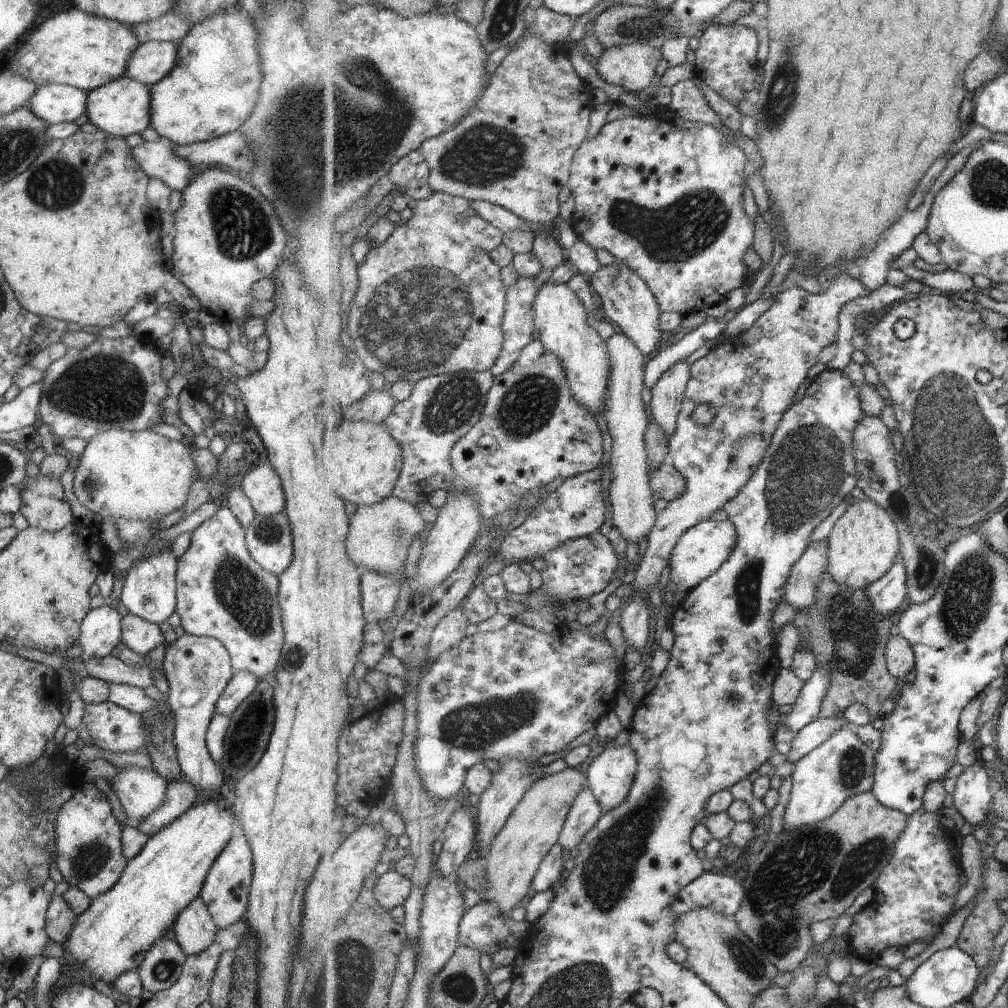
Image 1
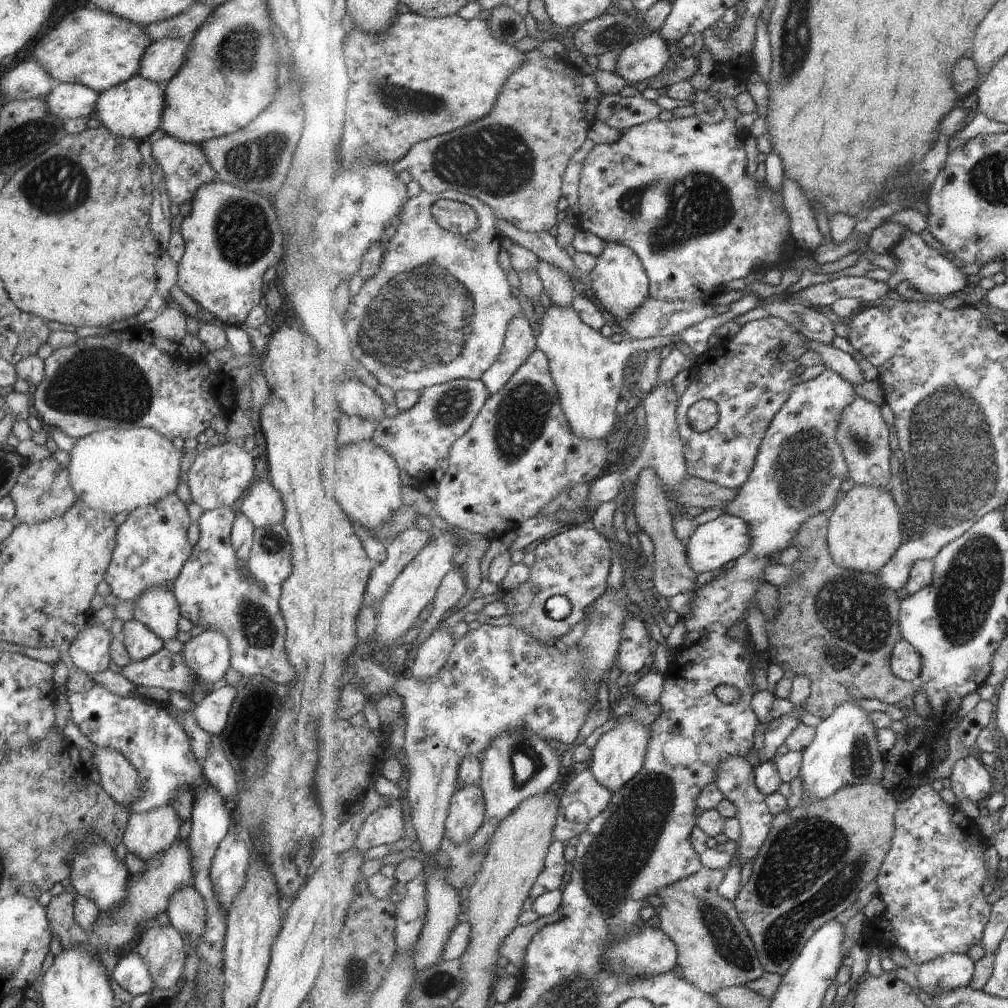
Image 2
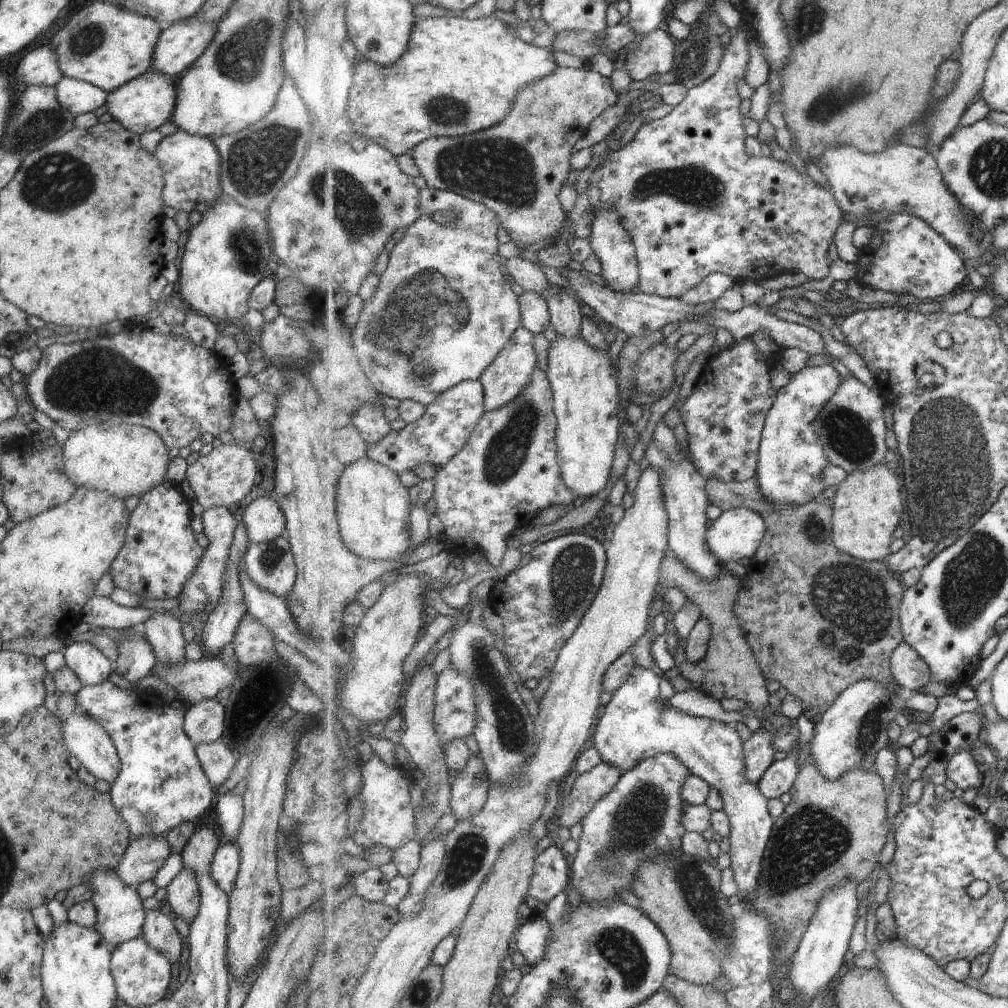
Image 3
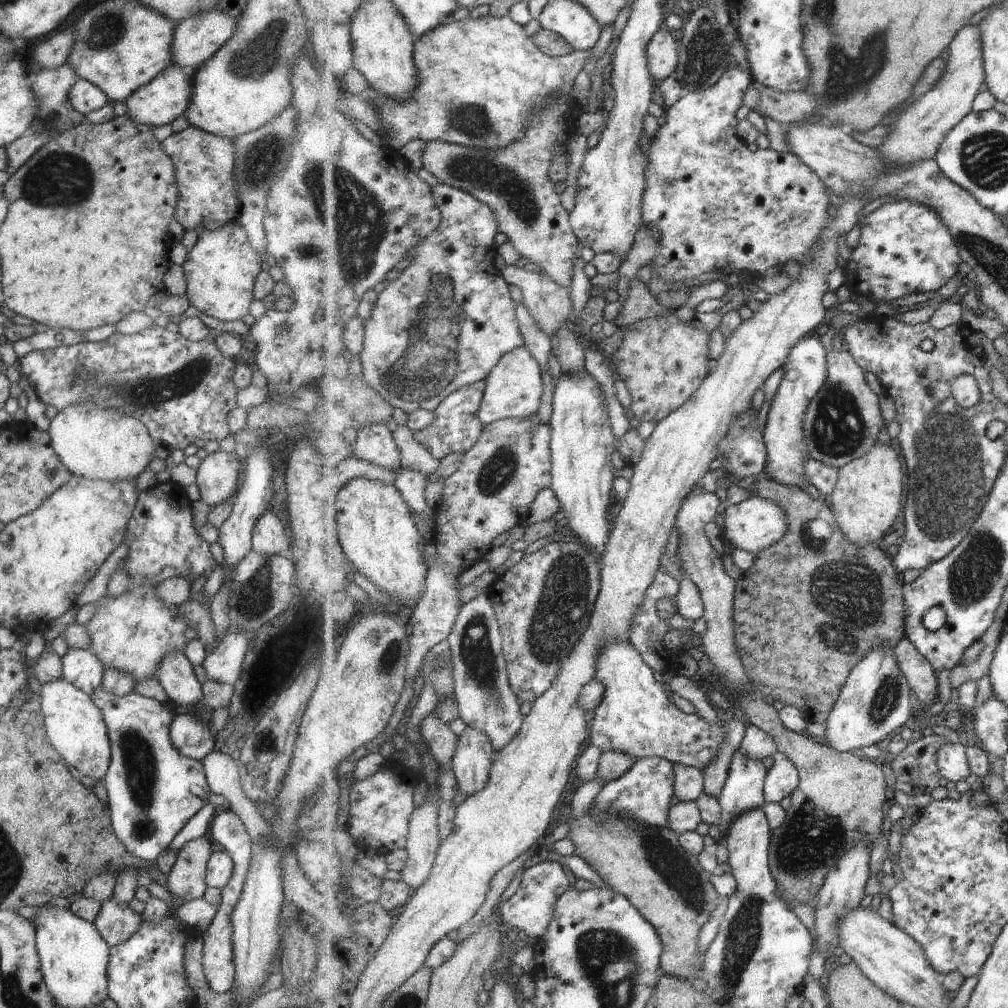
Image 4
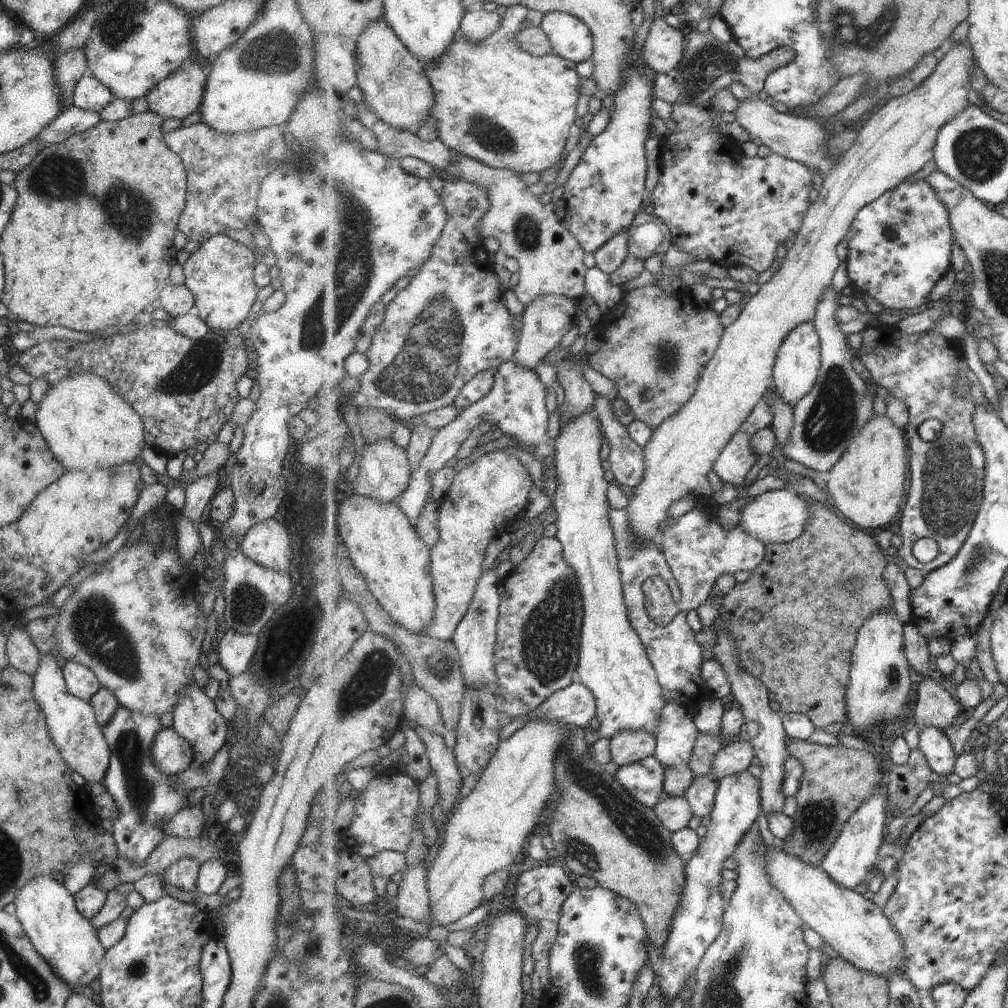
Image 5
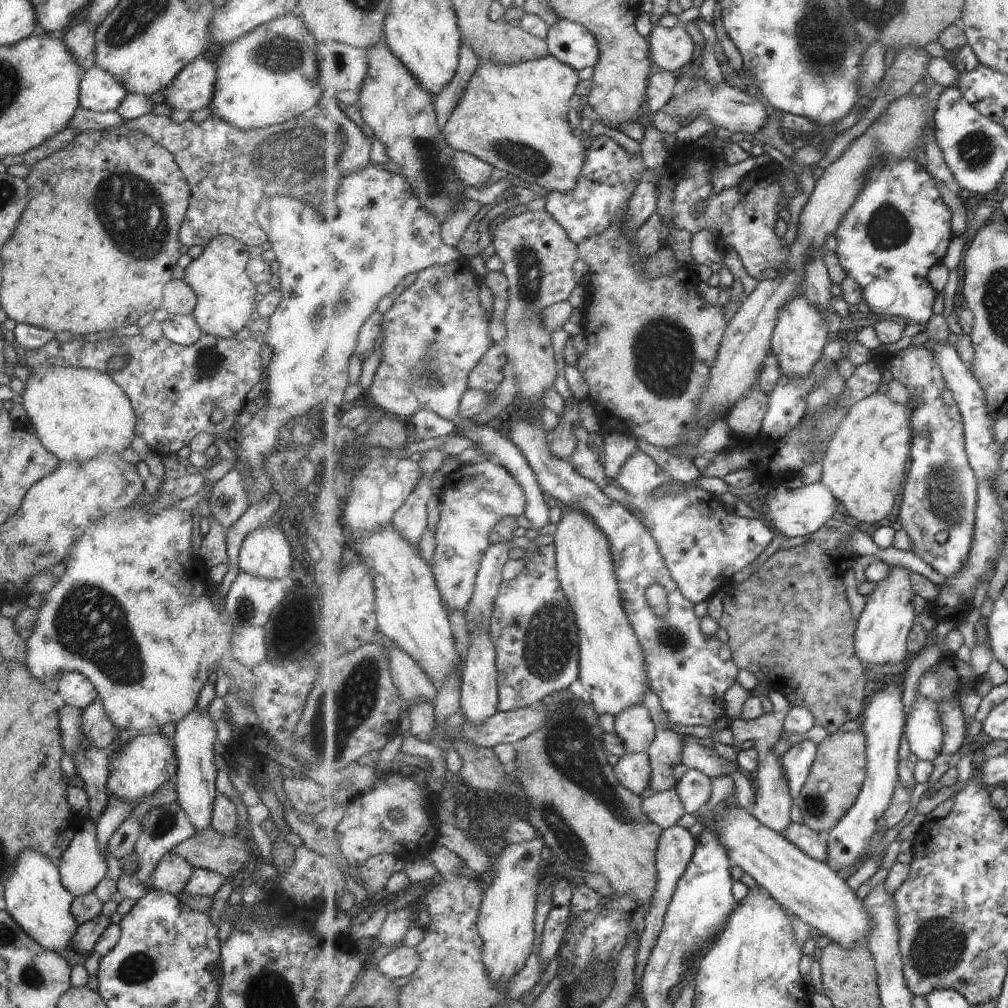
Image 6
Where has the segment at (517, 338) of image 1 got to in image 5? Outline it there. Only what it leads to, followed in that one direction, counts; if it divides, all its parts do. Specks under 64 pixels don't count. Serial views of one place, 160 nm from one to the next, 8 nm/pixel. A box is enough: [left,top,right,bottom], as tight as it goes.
[399,361,554,524]

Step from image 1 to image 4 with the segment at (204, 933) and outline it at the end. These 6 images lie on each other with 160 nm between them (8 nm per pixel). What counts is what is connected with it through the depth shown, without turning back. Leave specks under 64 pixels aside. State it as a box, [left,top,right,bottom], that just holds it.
[165,837,211,902]

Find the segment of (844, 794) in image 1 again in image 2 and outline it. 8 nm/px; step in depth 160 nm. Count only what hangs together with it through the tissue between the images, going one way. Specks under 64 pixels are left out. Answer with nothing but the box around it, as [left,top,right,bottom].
[801,701,885,799]

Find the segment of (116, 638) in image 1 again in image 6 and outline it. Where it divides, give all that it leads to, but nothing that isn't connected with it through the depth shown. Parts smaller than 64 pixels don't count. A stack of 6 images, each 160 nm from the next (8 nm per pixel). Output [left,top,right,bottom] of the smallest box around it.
[57,672,95,710]

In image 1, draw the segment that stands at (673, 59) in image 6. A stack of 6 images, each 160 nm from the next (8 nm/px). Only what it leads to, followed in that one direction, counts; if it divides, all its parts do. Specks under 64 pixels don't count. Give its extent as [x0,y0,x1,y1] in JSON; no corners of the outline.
[595,44,663,92]

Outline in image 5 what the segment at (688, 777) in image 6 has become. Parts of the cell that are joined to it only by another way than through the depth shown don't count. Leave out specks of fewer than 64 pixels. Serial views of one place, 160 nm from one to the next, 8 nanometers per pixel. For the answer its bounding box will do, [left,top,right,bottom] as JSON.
[684,773,718,818]

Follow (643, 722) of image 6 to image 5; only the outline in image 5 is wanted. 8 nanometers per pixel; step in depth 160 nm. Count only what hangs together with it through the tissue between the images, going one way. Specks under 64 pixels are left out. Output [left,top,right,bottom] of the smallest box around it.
[610,731,656,769]

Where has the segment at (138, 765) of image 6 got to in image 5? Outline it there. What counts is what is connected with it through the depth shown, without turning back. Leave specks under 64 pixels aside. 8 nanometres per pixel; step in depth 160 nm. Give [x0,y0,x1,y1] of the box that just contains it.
[150,727,191,776]

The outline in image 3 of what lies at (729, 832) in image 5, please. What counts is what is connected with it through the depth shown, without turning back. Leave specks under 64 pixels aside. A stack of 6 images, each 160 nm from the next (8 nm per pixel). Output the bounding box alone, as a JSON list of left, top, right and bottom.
[743,730,775,786]

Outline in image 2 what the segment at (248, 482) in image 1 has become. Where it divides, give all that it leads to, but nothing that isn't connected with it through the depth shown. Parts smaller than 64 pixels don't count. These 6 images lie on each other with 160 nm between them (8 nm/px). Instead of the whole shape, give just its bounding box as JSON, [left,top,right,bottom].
[239,480,283,528]

